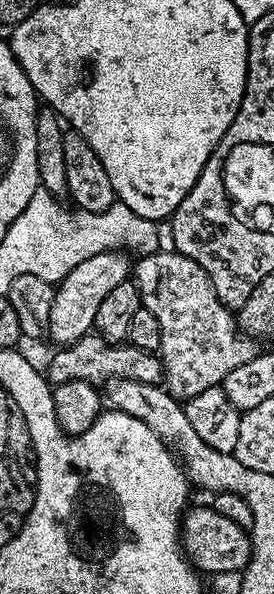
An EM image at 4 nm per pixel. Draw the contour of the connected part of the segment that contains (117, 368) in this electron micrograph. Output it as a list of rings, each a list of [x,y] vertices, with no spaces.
[[[93,331],[78,339],[72,345],[66,345],[55,350],[52,362],[46,368],[46,377],[53,386],[61,385],[67,381],[88,381],[100,387],[113,379],[132,377],[135,381],[161,384],[164,380],[165,366],[156,353],[147,353],[138,347],[127,343],[113,343]]]

